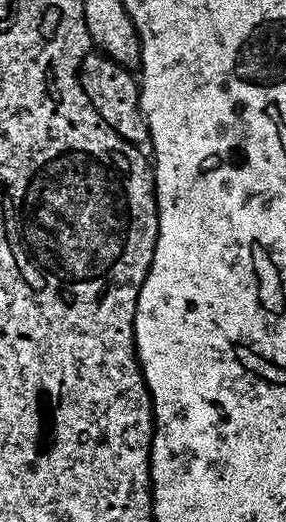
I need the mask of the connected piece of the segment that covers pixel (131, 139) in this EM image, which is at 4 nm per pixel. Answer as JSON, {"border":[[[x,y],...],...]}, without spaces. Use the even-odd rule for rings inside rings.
{"border":[[[91,52],[82,62],[80,77],[82,87],[96,112],[115,132],[128,144],[132,144],[138,151],[147,156],[153,155],[154,145],[150,129],[146,123],[146,115],[140,109],[140,82],[134,78],[127,67],[114,62],[101,52]]]}

